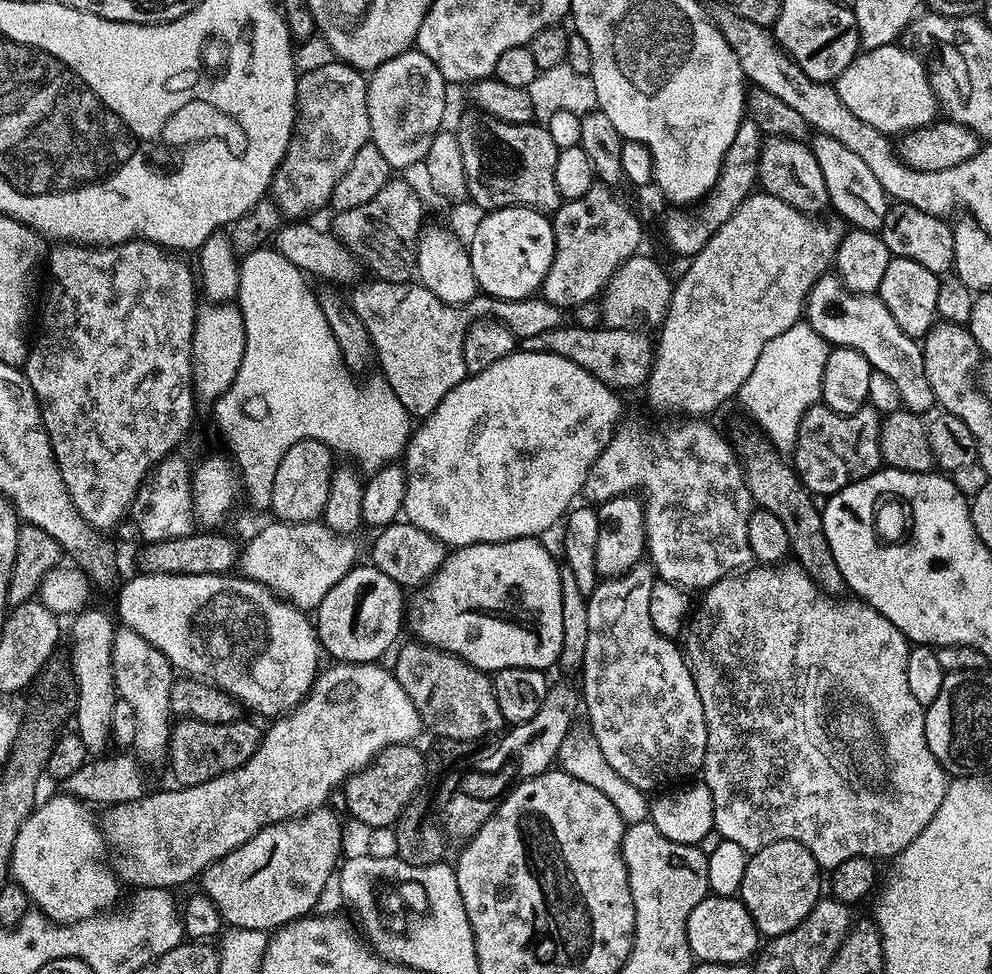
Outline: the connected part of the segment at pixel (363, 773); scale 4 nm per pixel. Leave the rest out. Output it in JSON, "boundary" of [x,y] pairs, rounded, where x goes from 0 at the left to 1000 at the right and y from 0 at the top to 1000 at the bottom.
{"boundary":[[[418,763],[389,766],[368,789],[363,790],[362,793],[355,794],[345,806],[349,817],[350,837],[355,837],[361,845],[368,846],[368,851],[371,852],[396,849],[400,840],[407,835],[408,828],[421,816],[426,810],[423,808],[426,807],[427,801],[429,802],[427,772],[424,769],[419,769],[419,767]]]}

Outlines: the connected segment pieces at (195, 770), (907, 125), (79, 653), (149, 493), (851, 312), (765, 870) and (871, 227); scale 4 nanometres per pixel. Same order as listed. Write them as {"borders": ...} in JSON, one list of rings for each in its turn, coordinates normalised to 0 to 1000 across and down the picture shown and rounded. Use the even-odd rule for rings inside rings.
{"borders":[[[[181,737],[173,744],[173,757],[169,763],[169,780],[173,784],[173,793],[177,796],[178,806],[191,809],[204,803],[212,803],[212,799],[220,799],[220,795],[236,791],[244,786],[260,770],[264,747],[253,743],[249,737],[236,741],[217,743]]],[[[906,44],[868,52],[859,61],[857,68],[853,68],[853,72],[849,72],[847,79],[841,83],[841,89],[845,101],[849,101],[853,113],[857,113],[857,117],[861,117],[869,125],[881,129],[886,136],[892,138],[900,138],[899,136],[910,138],[922,131],[928,131],[939,127],[946,119],[944,98],[935,83],[935,72],[932,70],[930,62],[922,53]]],[[[85,626],[73,638],[73,678],[71,685],[77,695],[77,730],[75,752],[81,756],[82,764],[93,774],[105,774],[113,764],[111,736],[115,734],[115,721],[119,717],[113,664],[118,642],[105,628]]],[[[166,470],[153,482],[151,492],[141,498],[133,513],[131,535],[142,555],[170,554],[191,550],[196,545],[194,509],[195,482],[177,470]],[[195,536],[195,538],[194,538]]],[[[833,281],[819,295],[813,313],[813,332],[836,354],[860,357],[878,372],[882,381],[893,384],[905,396],[908,416],[924,425],[939,424],[945,418],[942,400],[933,392],[933,376],[928,354],[901,331],[886,303],[857,300],[842,282]]],[[[776,864],[776,869],[768,869],[768,873],[755,878],[744,922],[752,930],[756,943],[760,943],[760,951],[766,956],[767,962],[792,959],[800,955],[800,951],[804,951],[813,938],[817,938],[829,920],[827,898],[827,886],[821,877],[817,877],[817,873],[813,873],[813,869],[808,869],[808,864]]],[[[823,138],[818,141],[817,151],[821,162],[825,162],[829,183],[833,186],[835,208],[840,215],[843,213],[842,221],[848,227],[856,226],[859,234],[886,239],[897,213],[897,202],[885,187],[885,183],[881,183],[877,170],[873,170],[873,166],[869,166],[869,162],[865,162],[865,158],[861,158],[855,151],[849,150],[849,146],[845,146],[845,142]]]]}

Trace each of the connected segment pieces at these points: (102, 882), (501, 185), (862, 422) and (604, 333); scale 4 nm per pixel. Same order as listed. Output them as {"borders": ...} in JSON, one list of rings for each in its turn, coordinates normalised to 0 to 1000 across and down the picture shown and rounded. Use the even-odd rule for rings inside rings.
{"borders":[[[[59,816],[50,818],[45,825],[44,822],[37,824],[26,844],[22,844],[22,852],[18,852],[18,860],[14,860],[10,899],[15,907],[22,910],[22,914],[26,914],[29,925],[49,945],[71,949],[112,933],[122,909],[116,894],[106,884],[106,888],[101,884],[103,856],[98,845],[96,848],[93,844],[93,838],[88,834],[90,831],[74,817]]],[[[473,110],[473,115],[464,119],[458,128],[462,142],[462,150],[466,150],[466,170],[470,170],[470,187],[475,208],[480,208],[484,216],[498,214],[539,214],[542,218],[558,220],[567,208],[563,199],[563,191],[558,191],[558,166],[561,152],[558,142],[554,142],[551,130],[543,126],[519,127],[506,125],[506,121],[498,121],[493,115],[484,114],[483,110]]],[[[830,413],[817,417],[817,421],[813,421],[808,425],[808,433],[804,437],[802,459],[796,465],[796,472],[803,487],[806,488],[806,493],[815,500],[820,510],[840,509],[845,503],[849,503],[885,484],[889,476],[887,471],[888,430],[888,424],[878,417],[866,419],[862,427],[850,427],[837,421]]],[[[640,336],[631,337],[548,337],[537,345],[523,350],[525,361],[553,361],[567,368],[575,368],[579,376],[587,376],[599,388],[603,388],[618,400],[625,398],[648,399],[657,383],[657,372],[661,369],[658,346],[649,341],[640,341]]]]}

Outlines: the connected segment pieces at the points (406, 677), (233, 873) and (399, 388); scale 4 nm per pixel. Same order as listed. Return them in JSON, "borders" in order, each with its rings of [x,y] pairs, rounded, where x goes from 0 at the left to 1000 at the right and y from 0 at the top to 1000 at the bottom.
{"borders":[[[[414,659],[403,669],[397,689],[399,698],[413,713],[417,729],[421,729],[423,742],[441,757],[462,758],[483,762],[487,756],[509,746],[502,717],[498,717],[496,700],[491,690],[474,684],[464,674],[433,665],[430,661]]],[[[331,828],[319,830],[306,838],[296,842],[285,842],[279,846],[268,848],[256,860],[252,860],[244,869],[232,873],[223,883],[217,885],[204,896],[204,915],[220,930],[227,950],[235,953],[247,952],[269,958],[271,955],[283,953],[294,945],[300,945],[316,935],[315,932],[323,924],[327,911],[336,902],[345,883],[343,870],[347,867],[347,854],[343,851],[344,839]]],[[[376,286],[374,291],[364,291],[360,300],[354,301],[355,316],[365,326],[365,335],[369,335],[378,369],[383,369],[382,381],[393,392],[393,400],[401,405],[401,413],[415,428],[429,428],[473,385],[466,351],[478,330],[499,321],[496,319],[502,316],[502,309],[481,302],[469,312],[451,312],[422,290],[402,292]]]]}

